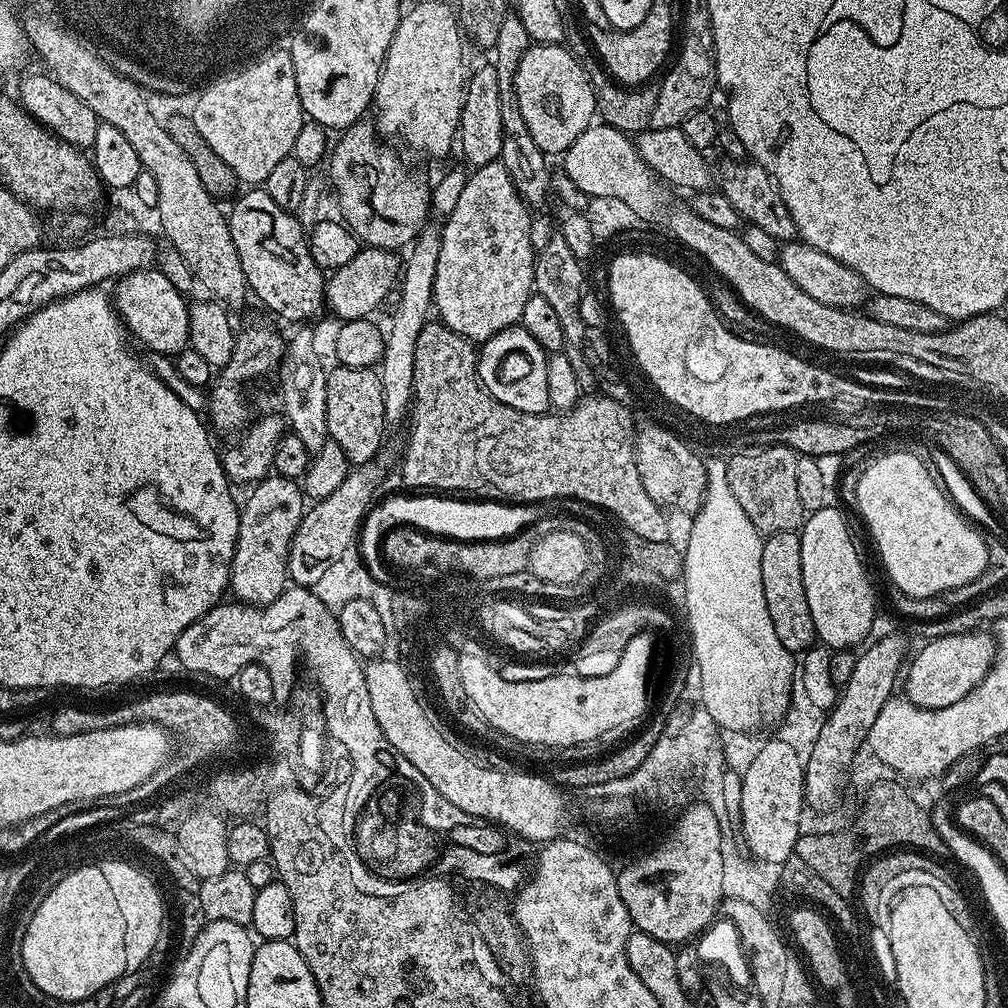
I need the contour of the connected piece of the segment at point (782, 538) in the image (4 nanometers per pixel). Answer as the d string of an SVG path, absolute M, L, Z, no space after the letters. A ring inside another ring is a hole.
M775 532L762 546L762 594L766 594L766 610L770 610L770 622L778 633L778 642L793 654L808 651L817 643L814 618L810 614L810 602L806 602L806 586L802 582L802 542L799 532Z

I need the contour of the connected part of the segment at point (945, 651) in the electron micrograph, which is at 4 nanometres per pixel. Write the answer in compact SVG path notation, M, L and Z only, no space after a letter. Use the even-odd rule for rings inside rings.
M977 630L950 634L921 643L920 653L916 657L913 655L907 665L906 675L902 680L903 695L914 706L926 710L938 710L954 706L954 702L962 702L962 698L966 698L966 694L970 694L970 690L974 690L974 686L978 686L978 682L986 678L996 659L997 641L986 633L987 631Z

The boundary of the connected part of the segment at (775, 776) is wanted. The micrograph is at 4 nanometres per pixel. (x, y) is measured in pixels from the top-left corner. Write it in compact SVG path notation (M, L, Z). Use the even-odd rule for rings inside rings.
M771 738L764 740L758 750L758 756L741 778L742 784L742 840L748 843L748 848L757 856L757 861L768 866L779 866L786 858L790 858L796 851L796 843L802 834L800 819L806 813L804 798L804 769L796 751L787 743Z

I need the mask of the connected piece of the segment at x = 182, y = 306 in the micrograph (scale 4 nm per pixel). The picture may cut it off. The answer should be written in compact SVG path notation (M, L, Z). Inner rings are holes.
M159 267L143 268L141 272L132 272L128 276L121 276L115 281L114 303L116 311L120 314L125 328L133 337L136 336L152 352L160 356L175 358L180 352L189 347L188 335L190 334L190 307L185 293L180 292L160 272Z

